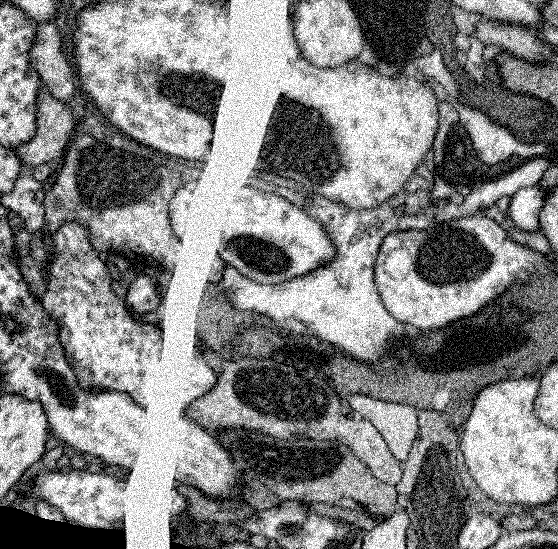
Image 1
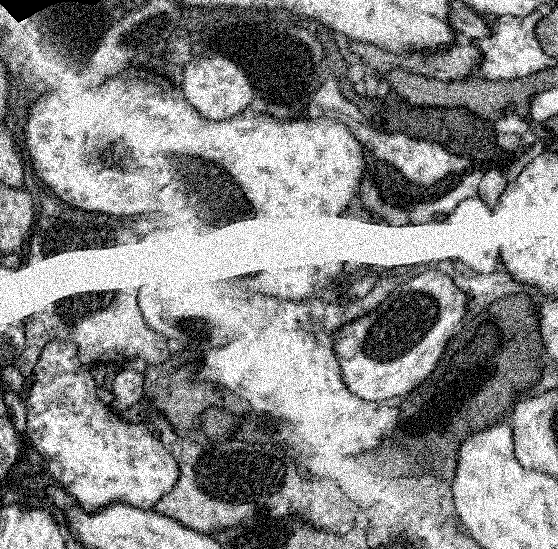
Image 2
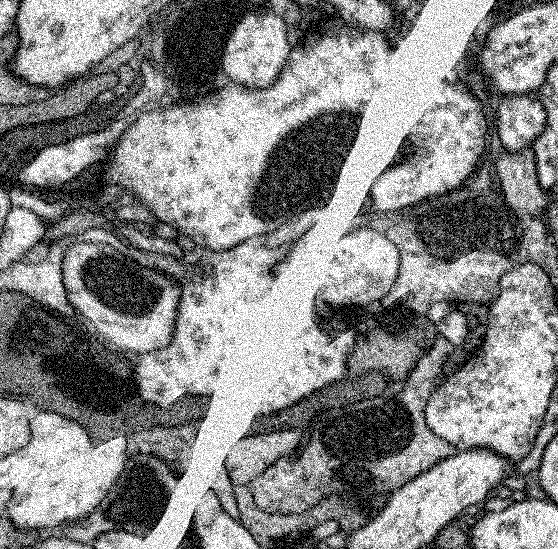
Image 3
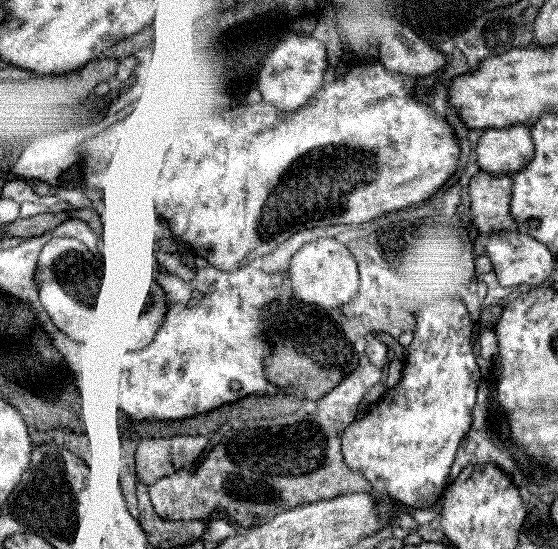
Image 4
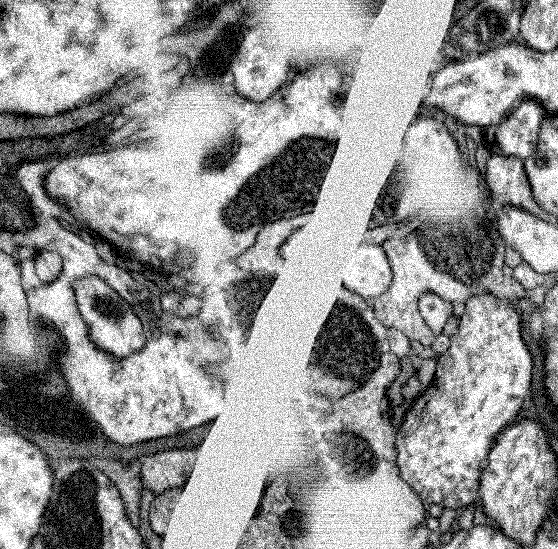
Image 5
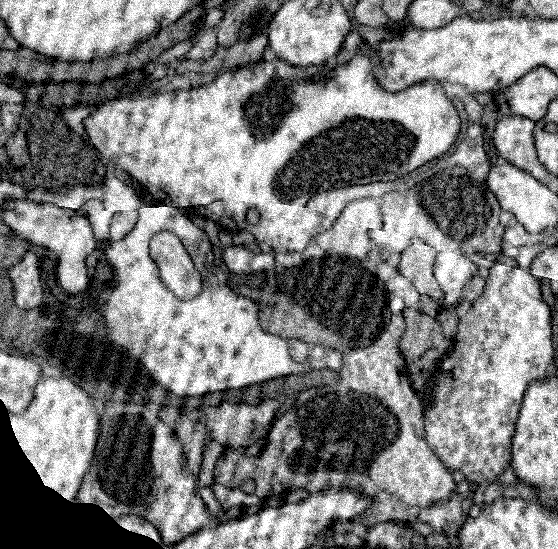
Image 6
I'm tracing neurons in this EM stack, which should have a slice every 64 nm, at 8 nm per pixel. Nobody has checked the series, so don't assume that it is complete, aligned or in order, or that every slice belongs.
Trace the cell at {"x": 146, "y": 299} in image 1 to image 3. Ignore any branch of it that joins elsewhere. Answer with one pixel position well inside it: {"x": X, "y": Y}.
{"x": 453, "y": 327}

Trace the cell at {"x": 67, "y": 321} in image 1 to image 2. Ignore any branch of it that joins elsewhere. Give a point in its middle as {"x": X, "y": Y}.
{"x": 97, "y": 459}

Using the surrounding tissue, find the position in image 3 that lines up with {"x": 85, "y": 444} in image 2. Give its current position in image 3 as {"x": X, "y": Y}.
{"x": 509, "y": 379}

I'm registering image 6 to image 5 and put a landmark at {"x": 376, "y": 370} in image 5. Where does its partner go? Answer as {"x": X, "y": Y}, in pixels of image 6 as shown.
{"x": 393, "y": 329}

